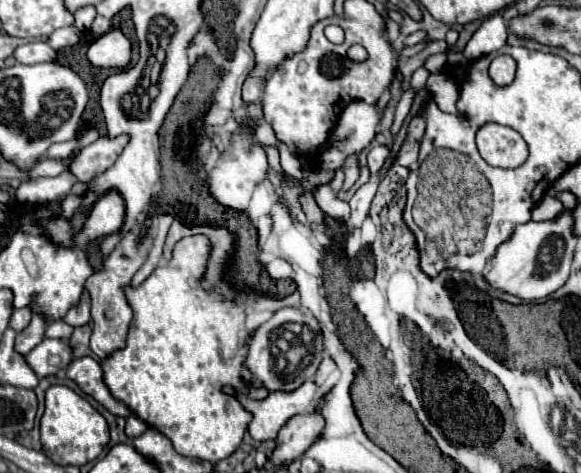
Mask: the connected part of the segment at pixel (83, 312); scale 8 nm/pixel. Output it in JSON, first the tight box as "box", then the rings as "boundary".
{"box":[64,292,90,328],"boundary":[[[84,292],[80,304],[76,304],[66,316],[64,316],[64,322],[78,328],[78,326],[84,326],[90,322],[90,296],[88,292]]]}

